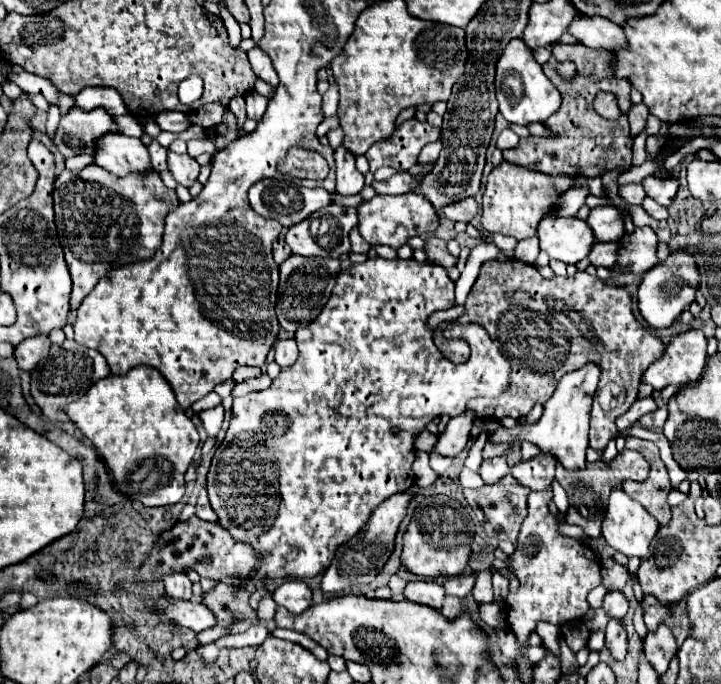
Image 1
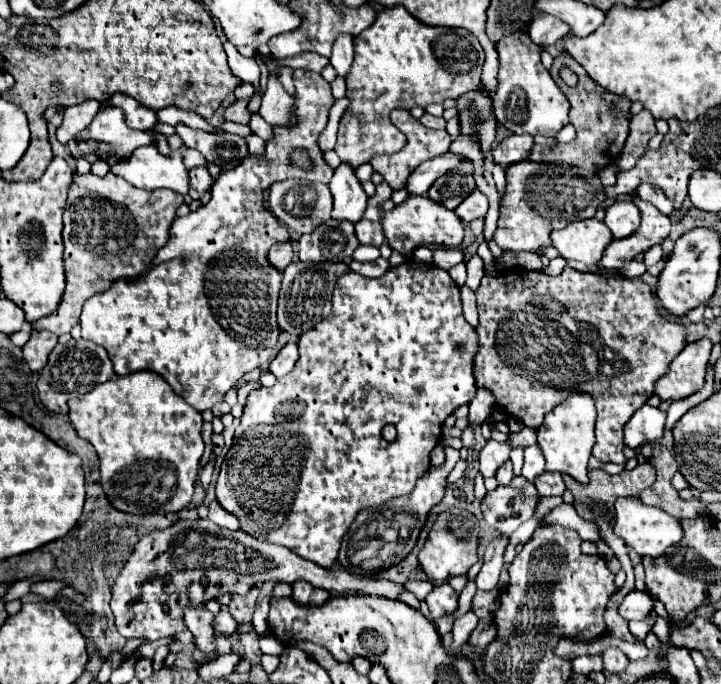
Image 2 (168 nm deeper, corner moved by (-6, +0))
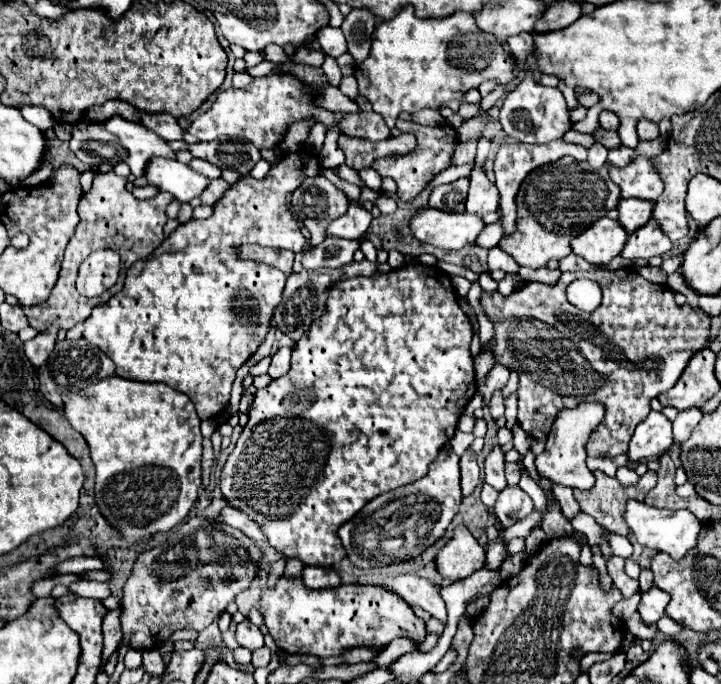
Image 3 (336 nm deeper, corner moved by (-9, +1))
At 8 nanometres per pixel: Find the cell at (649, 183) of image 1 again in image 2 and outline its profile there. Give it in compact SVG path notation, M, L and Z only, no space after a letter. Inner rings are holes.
M641 183L637 189L639 199L653 203L661 213L671 215L673 213L673 201L669 201L669 197L665 197L665 193L661 193L661 189L657 189L655 185L649 183Z

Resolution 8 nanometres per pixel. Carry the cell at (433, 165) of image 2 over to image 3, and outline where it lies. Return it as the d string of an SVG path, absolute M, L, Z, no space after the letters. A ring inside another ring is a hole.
M474 136L474 138L470 138L468 142L458 144L458 148L456 148L456 152L454 152L452 164L454 164L454 166L460 166L460 164L466 164L466 162L472 162L472 160L476 158L476 142L478 142L478 138Z

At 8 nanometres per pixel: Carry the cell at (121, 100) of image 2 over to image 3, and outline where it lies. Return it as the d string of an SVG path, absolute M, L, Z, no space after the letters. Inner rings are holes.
M142 112L142 126L146 126L152 132L156 132L166 142L184 138L184 130L180 128L178 120L174 116L170 116L170 114L148 114L148 112Z

